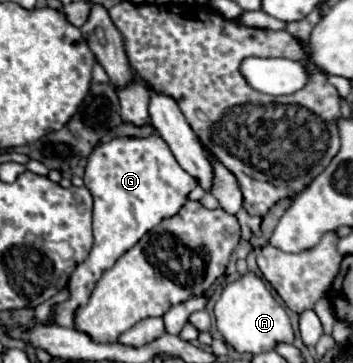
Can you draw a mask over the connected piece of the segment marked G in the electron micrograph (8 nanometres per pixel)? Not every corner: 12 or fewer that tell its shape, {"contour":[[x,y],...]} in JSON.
{"contour":[[158,134],[88,156],[94,246],[48,324],[74,326],[102,272],[198,184]]}

